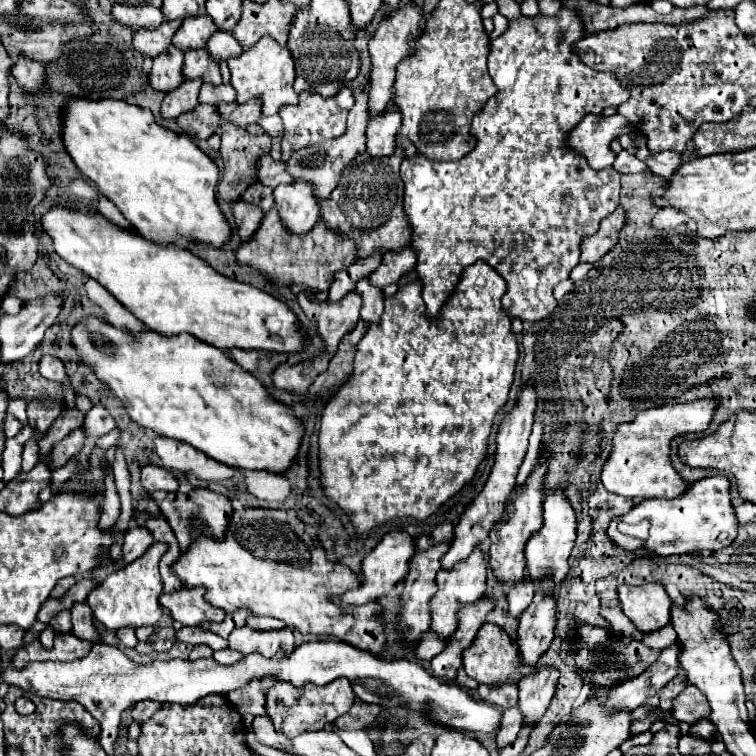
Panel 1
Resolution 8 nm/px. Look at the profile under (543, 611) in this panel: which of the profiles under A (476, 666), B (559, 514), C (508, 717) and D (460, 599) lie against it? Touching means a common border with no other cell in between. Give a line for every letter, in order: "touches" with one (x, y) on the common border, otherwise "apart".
A: touches (519, 649)
B: touches (550, 578)
C: apart
D: apart

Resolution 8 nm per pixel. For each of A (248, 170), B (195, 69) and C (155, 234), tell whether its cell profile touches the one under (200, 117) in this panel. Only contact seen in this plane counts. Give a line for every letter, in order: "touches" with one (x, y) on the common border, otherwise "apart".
A: touches (219, 126)
B: apart
C: touches (188, 135)

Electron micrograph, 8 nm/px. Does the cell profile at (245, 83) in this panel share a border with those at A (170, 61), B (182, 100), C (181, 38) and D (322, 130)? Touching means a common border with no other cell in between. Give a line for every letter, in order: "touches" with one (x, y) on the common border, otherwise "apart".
A: apart
B: apart
C: apart
D: touches (289, 104)

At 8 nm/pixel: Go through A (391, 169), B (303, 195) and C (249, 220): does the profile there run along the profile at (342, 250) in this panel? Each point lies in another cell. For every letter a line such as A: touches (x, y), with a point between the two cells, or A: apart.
A: touches (341, 235)
B: touches (290, 231)
C: touches (256, 229)

